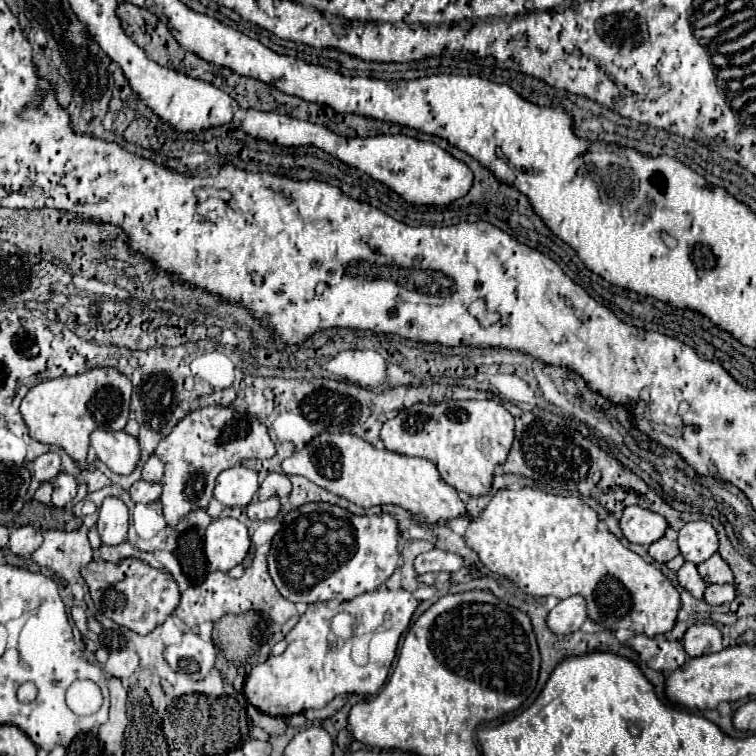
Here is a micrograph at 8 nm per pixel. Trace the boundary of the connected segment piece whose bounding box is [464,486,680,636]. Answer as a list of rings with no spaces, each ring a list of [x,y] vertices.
[[[532,486],[520,490],[500,488],[480,516],[472,518],[464,542],[480,556],[488,570],[506,576],[532,596],[558,596],[564,600],[572,594],[582,594],[588,602],[590,620],[602,622],[608,630],[630,628],[646,636],[670,632],[680,610],[678,590],[660,568],[622,546],[610,530],[598,530],[598,522],[596,510],[578,496],[556,496]]]

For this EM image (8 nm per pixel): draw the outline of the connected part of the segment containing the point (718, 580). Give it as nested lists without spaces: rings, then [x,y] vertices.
[[[718,552],[710,556],[706,562],[702,562],[698,566],[698,572],[706,584],[732,584],[734,582],[734,572],[722,560],[722,556],[718,556]]]

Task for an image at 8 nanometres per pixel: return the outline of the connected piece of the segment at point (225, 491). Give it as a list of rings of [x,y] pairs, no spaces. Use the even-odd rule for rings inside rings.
[[[236,464],[222,472],[222,476],[218,476],[214,498],[222,506],[246,506],[250,504],[258,488],[258,472],[242,464]]]

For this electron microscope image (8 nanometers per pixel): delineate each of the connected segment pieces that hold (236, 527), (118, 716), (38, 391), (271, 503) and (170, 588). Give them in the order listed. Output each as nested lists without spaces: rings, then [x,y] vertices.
[[[216,518],[206,528],[204,552],[212,570],[228,572],[242,564],[250,548],[250,536],[236,518]]]
[[[118,678],[108,680],[108,690],[110,690],[110,718],[108,718],[108,722],[104,722],[100,726],[98,736],[104,742],[106,750],[110,754],[114,754],[114,750],[122,742],[124,728],[128,724],[128,718],[126,718],[126,696],[128,694]]]
[[[92,368],[82,374],[58,376],[36,384],[24,396],[20,414],[34,440],[64,448],[82,470],[92,470],[86,462],[90,432],[94,432],[94,428],[122,430],[128,420],[130,394],[132,382],[128,376],[116,368]]]
[[[272,496],[268,500],[256,500],[252,504],[250,512],[256,520],[268,520],[268,518],[274,518],[278,514],[278,510],[280,510],[280,500],[278,500],[278,496]]]
[[[124,558],[120,562],[96,562],[92,560],[82,568],[82,578],[90,588],[94,606],[110,620],[120,626],[126,626],[138,634],[152,632],[162,624],[176,606],[180,604],[179,587],[170,572],[152,568],[150,564],[138,558]]]

